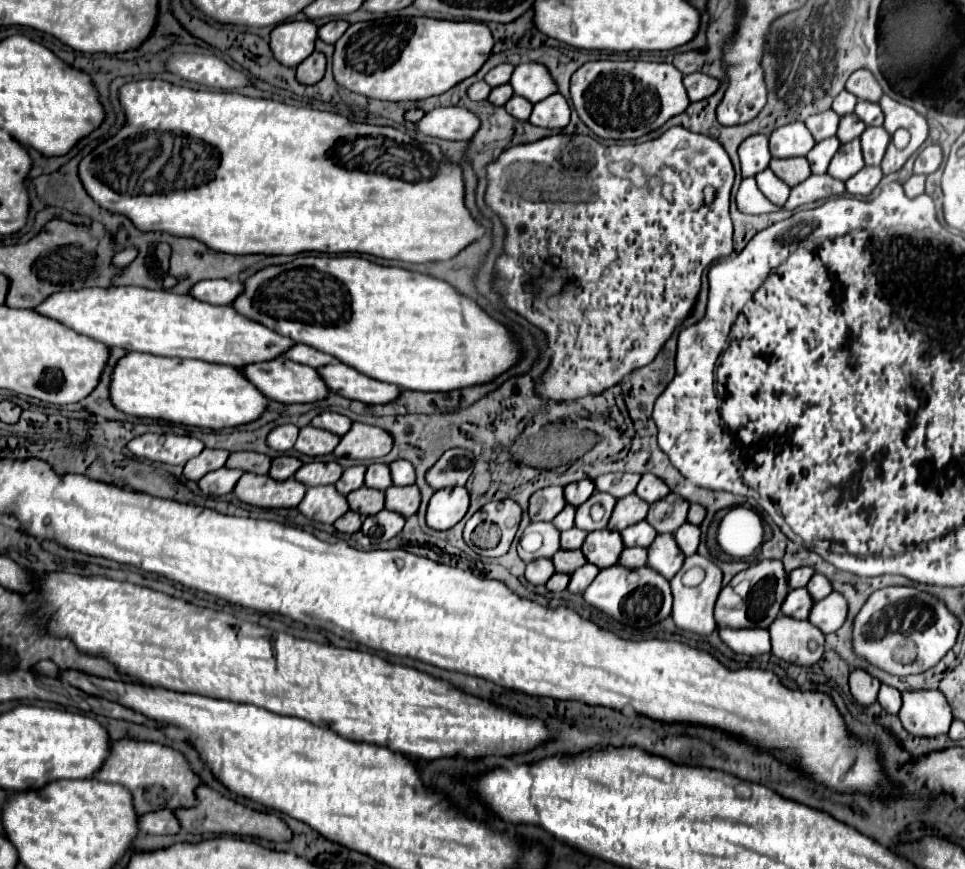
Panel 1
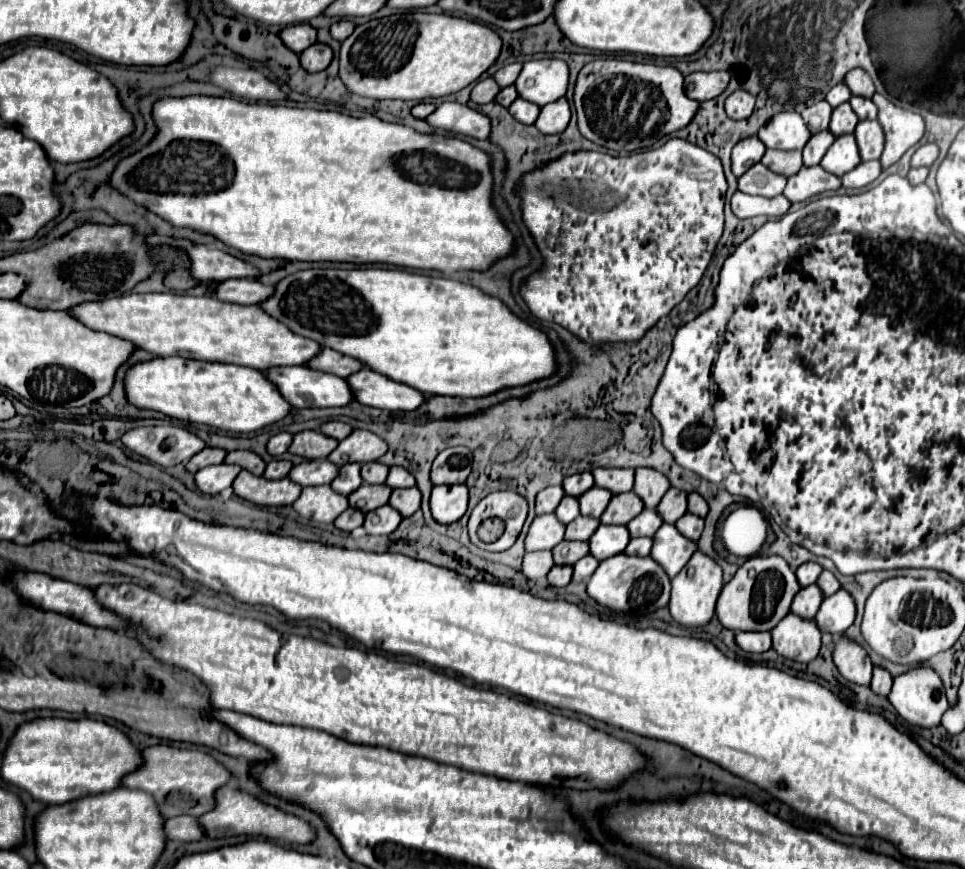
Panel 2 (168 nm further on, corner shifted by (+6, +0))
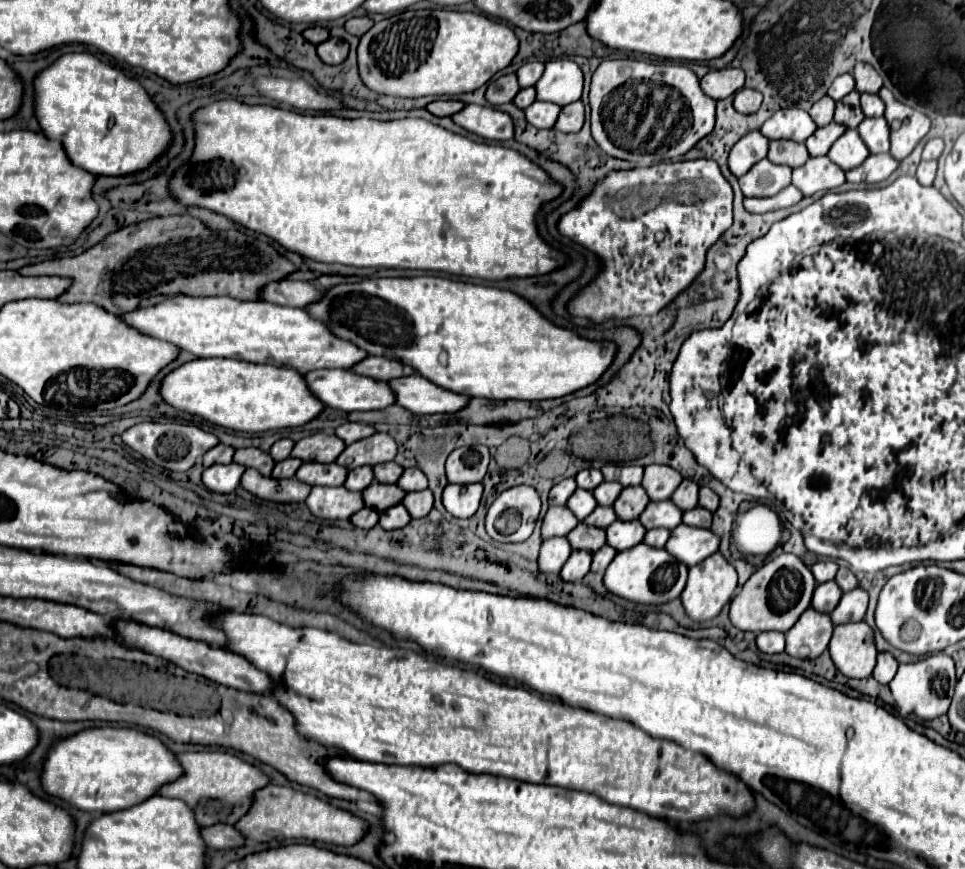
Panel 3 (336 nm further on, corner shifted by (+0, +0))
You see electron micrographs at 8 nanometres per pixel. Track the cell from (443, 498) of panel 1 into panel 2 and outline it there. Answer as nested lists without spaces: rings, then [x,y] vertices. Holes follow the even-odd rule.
[[[435,486],[431,492],[431,516],[439,524],[457,522],[467,510],[467,486]]]

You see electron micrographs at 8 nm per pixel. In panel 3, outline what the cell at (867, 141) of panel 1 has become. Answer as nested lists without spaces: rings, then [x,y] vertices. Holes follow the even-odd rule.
[[[865,118],[857,126],[857,132],[861,134],[871,154],[889,152],[889,126],[885,118]]]

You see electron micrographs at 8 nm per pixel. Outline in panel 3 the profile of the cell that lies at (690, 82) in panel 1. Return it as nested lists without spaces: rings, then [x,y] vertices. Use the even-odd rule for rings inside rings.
[[[723,68],[711,70],[701,78],[701,88],[713,100],[721,100],[739,92],[745,84],[745,74],[741,68]]]

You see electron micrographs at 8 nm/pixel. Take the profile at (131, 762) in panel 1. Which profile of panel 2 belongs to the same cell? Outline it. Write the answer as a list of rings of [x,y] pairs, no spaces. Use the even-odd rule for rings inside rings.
[[[157,744],[141,750],[143,764],[125,774],[121,784],[125,788],[135,788],[151,794],[159,802],[159,812],[165,818],[173,818],[179,814],[203,816],[213,808],[211,798],[219,786],[229,780],[229,772],[207,752],[201,750],[187,750],[187,748],[173,748],[167,744]],[[197,800],[197,802],[195,802]]]

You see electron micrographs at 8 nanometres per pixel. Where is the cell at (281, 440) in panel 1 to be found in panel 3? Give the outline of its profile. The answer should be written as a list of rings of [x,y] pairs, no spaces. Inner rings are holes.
[[[283,438],[283,440],[277,440],[273,446],[271,446],[271,450],[269,450],[269,454],[279,462],[279,460],[285,460],[285,458],[289,458],[289,454],[291,454],[291,450],[293,450],[293,440],[289,440],[289,438]]]

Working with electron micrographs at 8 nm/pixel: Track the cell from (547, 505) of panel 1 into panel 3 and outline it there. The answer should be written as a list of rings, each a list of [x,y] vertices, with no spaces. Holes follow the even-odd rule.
[[[573,478],[561,480],[561,482],[555,484],[555,486],[551,488],[551,492],[549,492],[549,506],[563,506],[575,490],[577,490],[577,484],[575,484]]]

